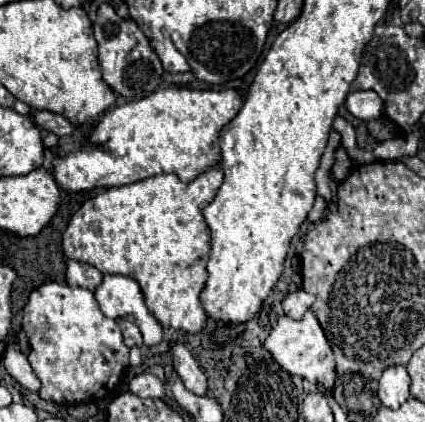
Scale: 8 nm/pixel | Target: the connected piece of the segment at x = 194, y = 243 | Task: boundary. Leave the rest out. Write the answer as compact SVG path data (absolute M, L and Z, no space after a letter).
M221 167L203 171L191 183L179 183L177 175L155 175L131 185L107 189L93 199L87 199L71 217L63 233L63 253L71 259L89 263L101 273L133 277L145 295L147 309L165 327L181 329L185 333L199 333L207 323L207 313L201 305L201 291L207 283L207 259L211 251L211 233L203 217L203 207L209 205L223 183Z

